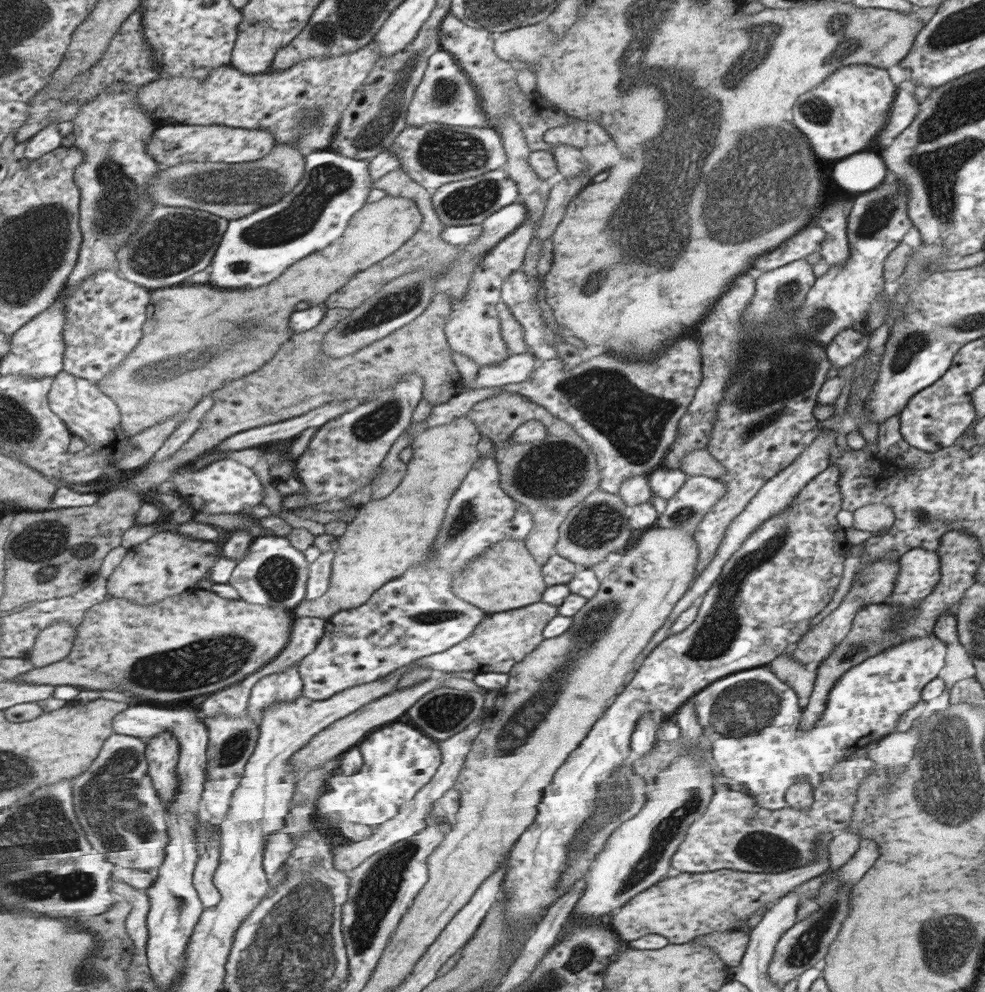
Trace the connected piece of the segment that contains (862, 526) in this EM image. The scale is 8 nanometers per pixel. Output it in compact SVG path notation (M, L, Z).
M883 500L871 502L853 512L853 530L881 532L881 530L889 530L893 522L895 522L895 514L891 506L885 504Z

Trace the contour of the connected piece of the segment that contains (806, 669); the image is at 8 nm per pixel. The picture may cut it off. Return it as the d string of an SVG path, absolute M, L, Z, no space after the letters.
M787 648L783 654L779 654L771 664L769 668L777 674L779 680L787 682L797 698L809 698L811 696L811 690L815 686L815 668L811 666L803 666L803 662L795 660L795 656L789 652L793 648Z

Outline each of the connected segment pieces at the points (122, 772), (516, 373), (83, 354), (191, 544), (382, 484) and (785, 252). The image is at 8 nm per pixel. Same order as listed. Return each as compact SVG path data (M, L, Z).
M113 734L103 746L101 756L95 764L81 774L75 782L75 806L81 826L85 828L95 852L107 854L107 858L115 864L117 870L131 868L141 870L143 874L161 874L163 864L167 864L167 848L171 848L171 810L159 796L155 782L149 774L149 758L147 758L147 740L127 734Z
M531 354L507 356L503 362L481 366L475 380L471 380L469 384L463 382L463 390L493 390L503 388L505 384L519 384L531 376L537 364L539 362Z
M99 272L99 276L87 280L87 284L67 300L69 318L63 332L67 338L65 372L101 386L103 380L123 368L143 340L151 294L149 288L139 286L117 272Z
M159 532L145 544L127 550L121 566L107 578L111 598L129 598L139 604L157 604L169 596L195 590L203 582L219 560L219 546L213 542L191 540L177 532Z
M421 400L419 408L415 408L415 416L413 416L413 420L411 420L411 426L407 428L407 432L403 432L403 436L399 436L399 440L393 444L393 448L391 448L387 460L385 460L383 466L381 466L383 470L387 470L387 476L383 476L383 480L379 480L379 486L373 488L373 498L375 498L375 500L381 500L381 498L389 496L389 494L399 486L399 482L403 480L403 476L405 476L405 472L407 472L407 464L403 464L403 462L399 460L399 454L401 454L403 450L407 450L409 444L411 444L413 438L415 438L415 434L411 434L411 428L415 428L417 424L427 422L433 408L435 408L435 406L427 404L427 400Z
M805 226L795 236L791 236L787 240L787 244L779 246L771 254L763 254L761 258L757 258L753 262L755 268L757 268L757 274L763 274L767 270L779 268L779 266L795 262L795 260L803 260L807 254L819 252L823 240L825 240L823 228L819 228L819 226Z

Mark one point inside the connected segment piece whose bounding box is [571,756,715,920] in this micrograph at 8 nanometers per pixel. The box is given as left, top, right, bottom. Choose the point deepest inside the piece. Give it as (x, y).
(638, 855)

